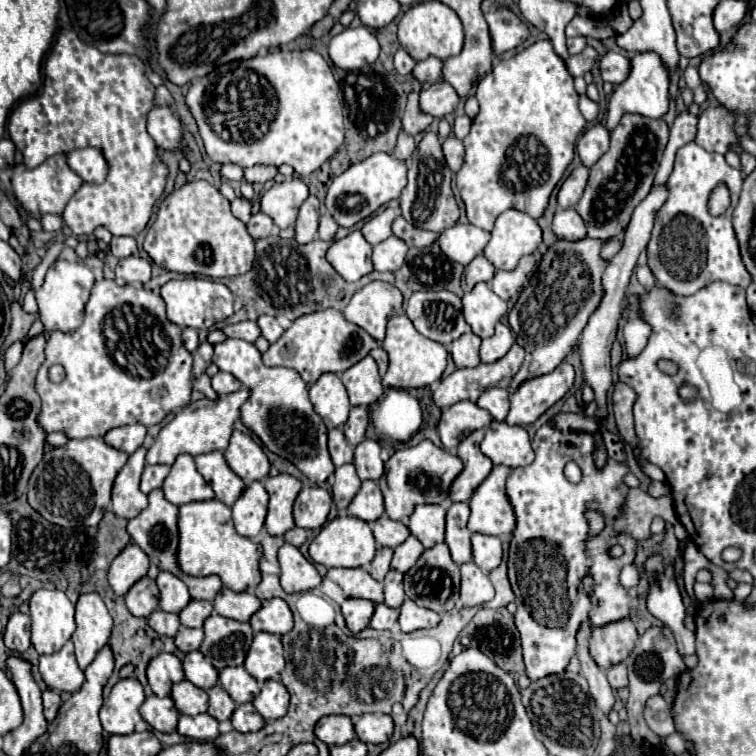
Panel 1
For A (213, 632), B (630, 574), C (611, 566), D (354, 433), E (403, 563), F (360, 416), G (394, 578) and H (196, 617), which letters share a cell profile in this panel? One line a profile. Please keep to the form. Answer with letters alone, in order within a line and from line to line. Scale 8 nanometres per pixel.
A
B
C
D F
E
G
H

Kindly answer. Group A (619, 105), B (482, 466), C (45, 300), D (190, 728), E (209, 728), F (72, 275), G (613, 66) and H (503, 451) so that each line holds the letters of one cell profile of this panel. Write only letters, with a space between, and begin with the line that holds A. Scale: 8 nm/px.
A
B
C F
D E
G
H

